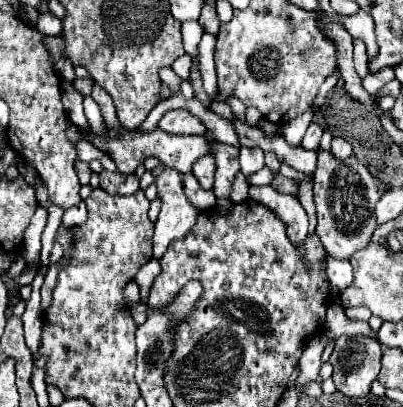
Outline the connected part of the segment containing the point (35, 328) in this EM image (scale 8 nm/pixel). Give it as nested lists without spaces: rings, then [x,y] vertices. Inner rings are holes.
[[[40,272],[34,277],[31,297],[25,301],[25,313],[21,315],[23,319],[23,327],[25,327],[25,341],[27,347],[31,349],[31,353],[35,353],[39,349],[39,341],[41,341],[41,306],[40,306],[40,289],[44,281],[44,275]]]

